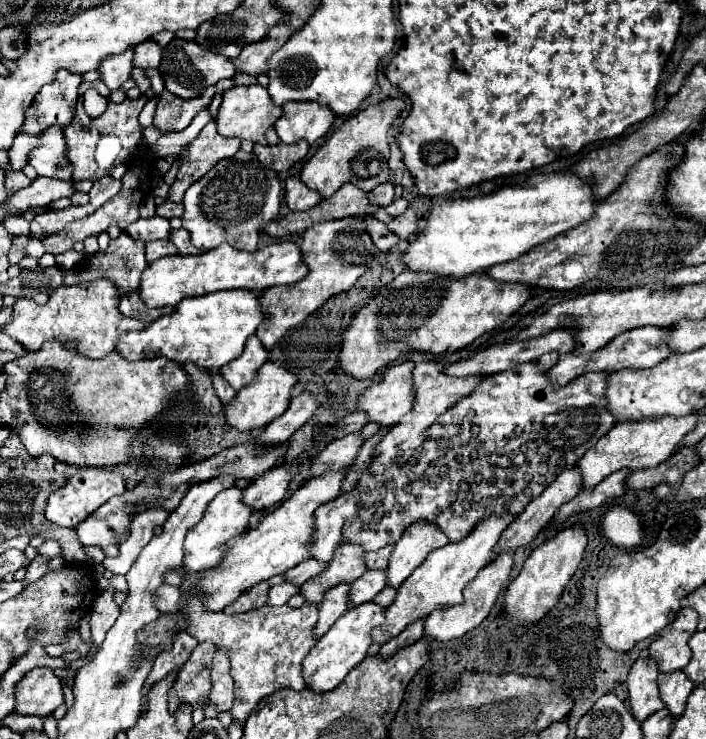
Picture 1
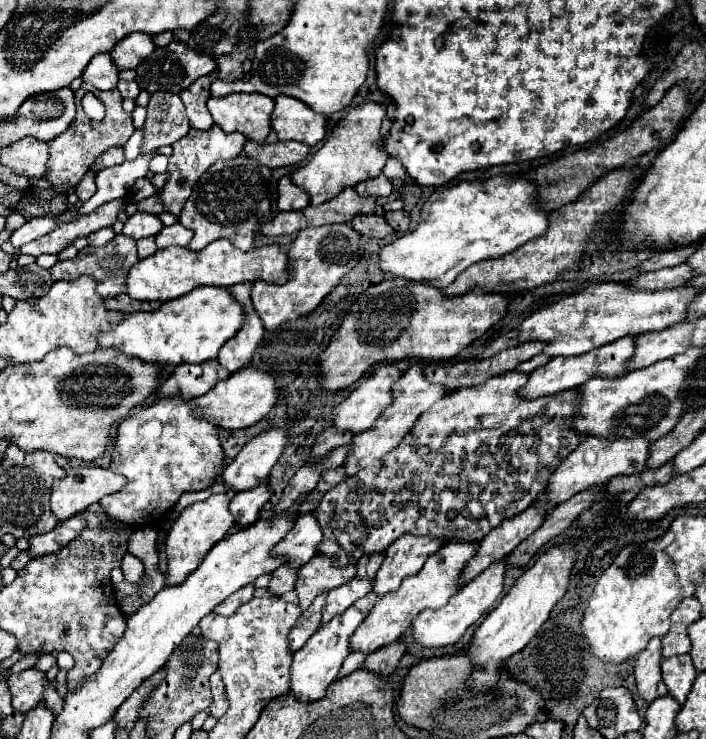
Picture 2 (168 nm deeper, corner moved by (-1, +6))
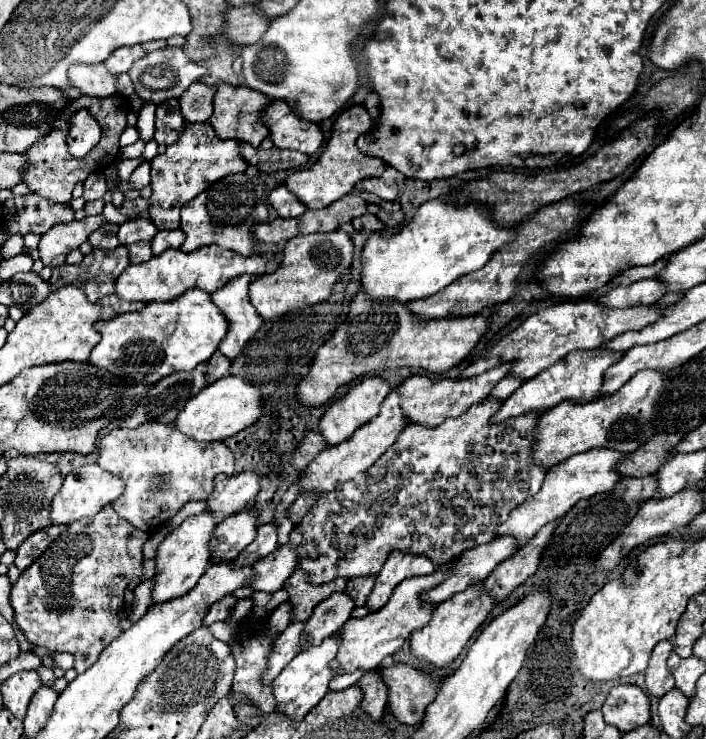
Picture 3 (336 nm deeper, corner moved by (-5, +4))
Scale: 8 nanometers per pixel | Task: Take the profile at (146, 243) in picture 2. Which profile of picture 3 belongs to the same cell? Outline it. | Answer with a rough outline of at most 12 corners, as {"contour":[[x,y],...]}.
{"contour":[[150,242],[130,244],[130,262],[146,262],[154,256]]}

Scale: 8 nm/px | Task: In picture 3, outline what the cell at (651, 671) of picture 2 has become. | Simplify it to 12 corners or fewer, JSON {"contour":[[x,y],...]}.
{"contour":[[658,642],[652,650],[646,690],[664,696],[674,688],[666,660],[672,644]]}

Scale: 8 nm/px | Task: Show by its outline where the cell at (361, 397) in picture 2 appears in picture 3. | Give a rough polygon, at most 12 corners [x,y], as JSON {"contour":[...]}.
{"contour":[[378,376],[354,384],[320,420],[332,446],[378,416],[390,382]]}

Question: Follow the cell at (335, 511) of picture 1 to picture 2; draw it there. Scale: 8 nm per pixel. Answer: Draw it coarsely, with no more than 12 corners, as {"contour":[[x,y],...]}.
{"contour":[[302,514],[274,546],[300,568],[316,556],[322,534],[314,514]]}

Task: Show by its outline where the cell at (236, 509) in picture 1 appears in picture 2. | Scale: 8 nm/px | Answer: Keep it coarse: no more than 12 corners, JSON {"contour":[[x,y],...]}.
{"contour":[[232,492],[186,506],[166,536],[166,584],[234,526]]}

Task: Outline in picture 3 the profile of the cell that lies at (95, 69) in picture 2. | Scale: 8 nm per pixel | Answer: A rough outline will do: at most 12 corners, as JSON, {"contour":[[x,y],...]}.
{"contour":[[74,64],[72,86],[94,98],[116,94],[116,76],[104,64]]}

